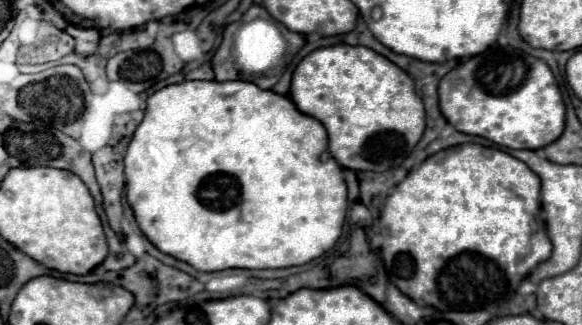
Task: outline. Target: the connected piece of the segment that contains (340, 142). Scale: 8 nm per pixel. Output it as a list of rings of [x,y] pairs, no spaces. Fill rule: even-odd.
[[[337,44],[313,50],[297,64],[289,96],[303,114],[317,118],[327,128],[329,154],[341,166],[351,170],[385,172],[401,166],[425,130],[425,108],[409,74],[367,46]]]

